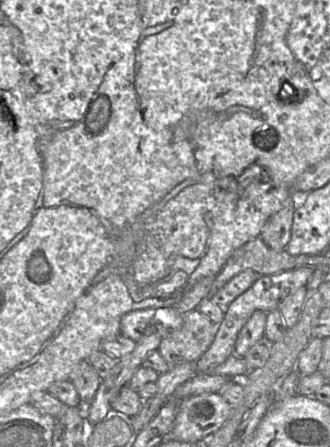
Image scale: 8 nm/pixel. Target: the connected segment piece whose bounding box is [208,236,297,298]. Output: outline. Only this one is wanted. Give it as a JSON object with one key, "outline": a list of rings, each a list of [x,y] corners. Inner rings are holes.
{"outline":[[[256,237],[238,248],[216,276],[209,298],[237,274],[252,270],[261,275],[271,275],[296,268],[296,259],[287,250],[276,251],[268,247],[262,238]]]}

